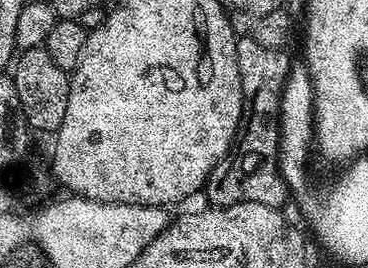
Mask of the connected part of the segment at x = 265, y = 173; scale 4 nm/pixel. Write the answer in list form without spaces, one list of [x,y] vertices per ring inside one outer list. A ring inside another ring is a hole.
[[[241,36],[237,38],[237,47],[235,48],[235,56],[239,64],[239,80],[241,81],[241,91],[243,92],[243,108],[241,109],[241,119],[239,120],[239,128],[237,134],[233,137],[233,142],[229,146],[229,151],[225,153],[219,160],[219,164],[215,164],[215,168],[209,173],[209,179],[206,180],[203,187],[203,194],[210,198],[214,207],[230,206],[231,204],[243,204],[250,202],[251,204],[267,204],[268,206],[284,207],[284,202],[287,203],[291,198],[289,185],[285,183],[285,178],[281,174],[281,163],[279,155],[281,153],[281,97],[283,96],[283,88],[285,81],[289,75],[289,67],[291,58],[288,58],[288,53],[285,50],[276,50],[275,48],[266,48],[264,44],[259,44],[259,40],[255,40],[252,36]]]

